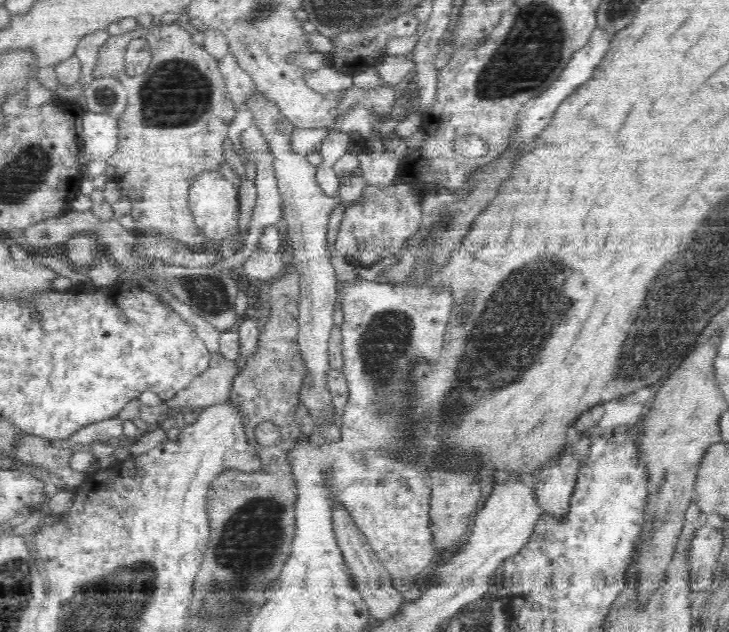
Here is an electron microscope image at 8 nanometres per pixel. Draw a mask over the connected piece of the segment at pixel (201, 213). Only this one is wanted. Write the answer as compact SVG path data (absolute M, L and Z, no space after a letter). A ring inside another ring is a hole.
M219 171L201 174L189 192L189 207L208 238L220 240L238 224L238 190Z

